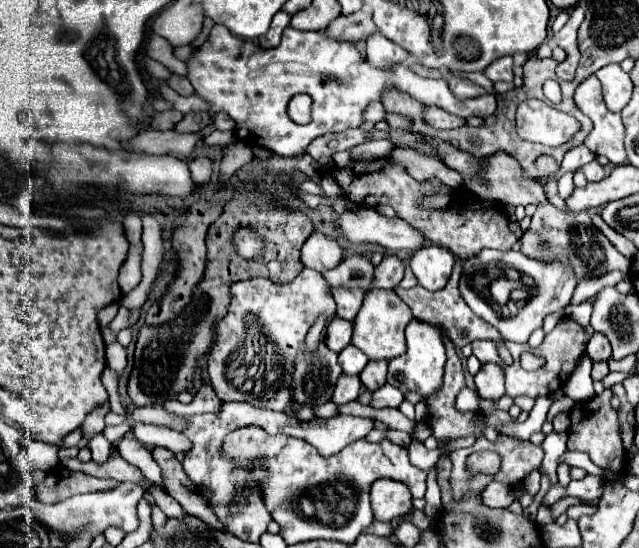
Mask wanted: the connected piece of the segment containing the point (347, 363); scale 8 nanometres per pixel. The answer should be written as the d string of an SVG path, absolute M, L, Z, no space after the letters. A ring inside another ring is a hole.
M349 344L339 354L339 364L341 364L345 374L361 374L363 368L367 366L367 362L369 362L369 358L359 348L355 348L353 344Z

